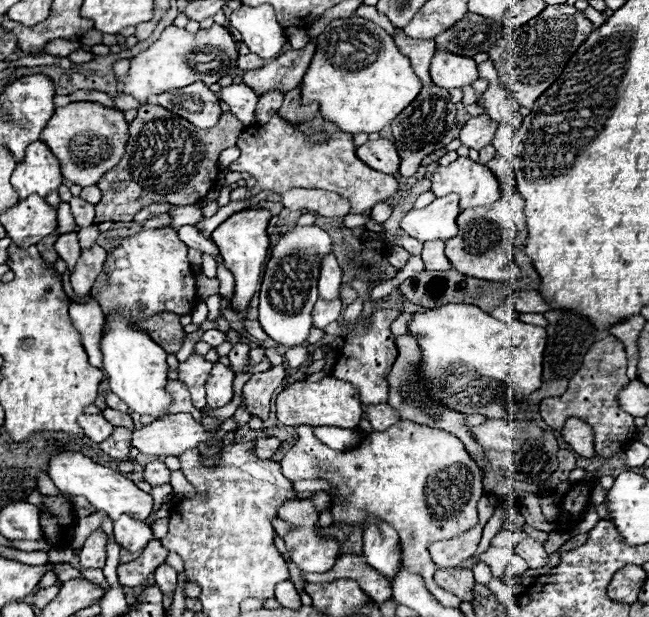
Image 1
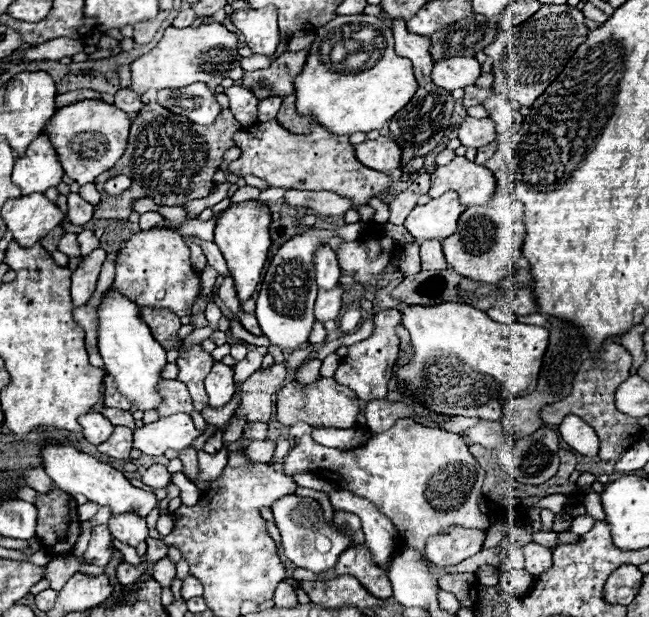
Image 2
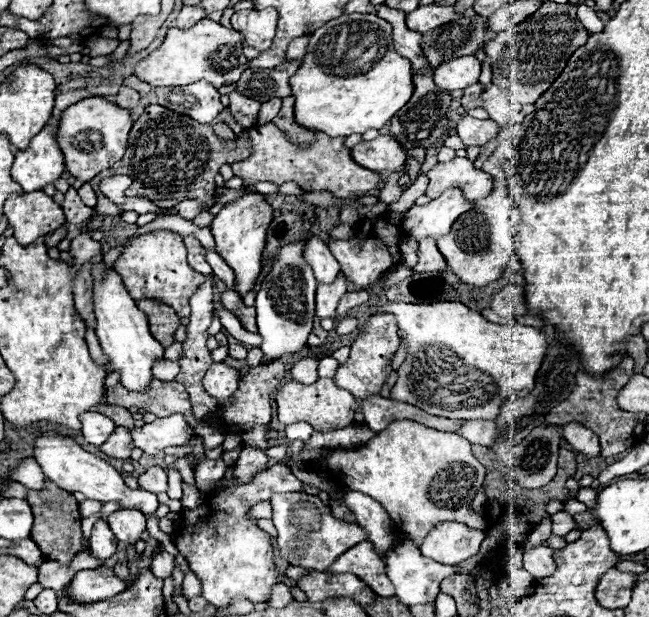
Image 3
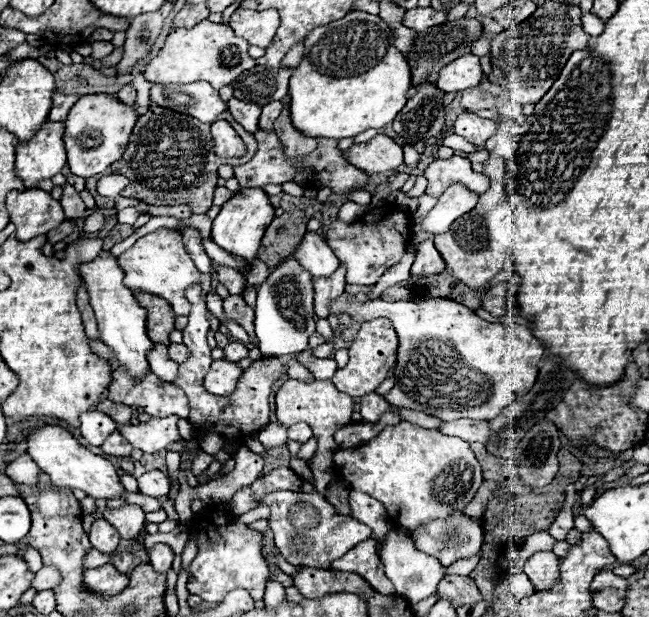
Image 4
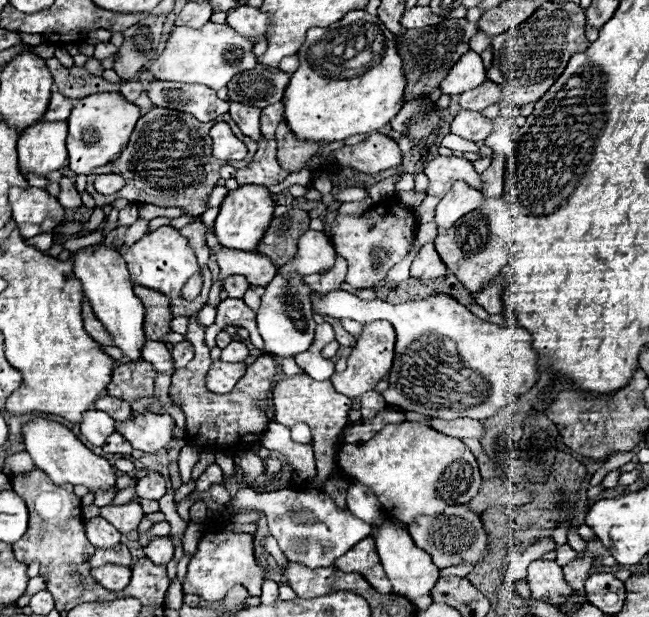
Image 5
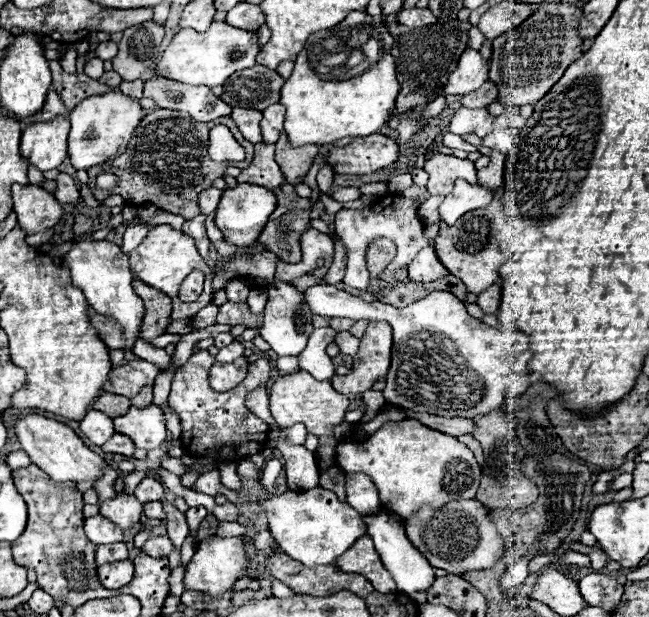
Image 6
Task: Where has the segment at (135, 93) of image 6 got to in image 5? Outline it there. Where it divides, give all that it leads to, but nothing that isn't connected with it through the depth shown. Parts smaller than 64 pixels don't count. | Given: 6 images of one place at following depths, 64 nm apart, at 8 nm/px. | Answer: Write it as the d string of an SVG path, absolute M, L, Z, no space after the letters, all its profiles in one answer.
M132 80L132 82L124 82L122 88L120 88L120 94L124 94L126 100L134 102L140 94L142 94L142 84L138 80Z

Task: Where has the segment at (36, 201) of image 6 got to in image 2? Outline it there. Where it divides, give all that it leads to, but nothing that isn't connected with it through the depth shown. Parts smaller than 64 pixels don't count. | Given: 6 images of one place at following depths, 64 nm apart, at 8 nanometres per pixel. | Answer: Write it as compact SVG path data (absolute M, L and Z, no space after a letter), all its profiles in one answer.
M32 194L8 200L2 218L20 246L32 246L60 226L64 214L44 194Z

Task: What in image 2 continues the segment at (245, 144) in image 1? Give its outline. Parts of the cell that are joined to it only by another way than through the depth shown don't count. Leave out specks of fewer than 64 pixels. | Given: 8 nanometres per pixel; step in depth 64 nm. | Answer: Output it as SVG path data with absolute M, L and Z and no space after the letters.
M272 120L264 124L252 124L252 128L236 132L234 140L242 148L242 156L230 162L230 174L258 176L274 188L330 190L342 198L350 198L354 208L368 204L370 198L376 198L392 188L390 176L370 170L356 160L354 146L348 142L348 136L330 134L320 124L312 124L308 136L296 136Z

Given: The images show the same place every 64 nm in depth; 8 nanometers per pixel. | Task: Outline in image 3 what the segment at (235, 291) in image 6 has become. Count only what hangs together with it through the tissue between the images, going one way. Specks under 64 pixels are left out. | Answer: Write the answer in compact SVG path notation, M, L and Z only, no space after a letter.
M208 252L208 254L206 254L206 260L210 262L210 266L212 266L212 270L214 270L214 276L220 278L230 290L236 290L234 270L232 270L232 268L230 268L218 254L214 254L214 252Z

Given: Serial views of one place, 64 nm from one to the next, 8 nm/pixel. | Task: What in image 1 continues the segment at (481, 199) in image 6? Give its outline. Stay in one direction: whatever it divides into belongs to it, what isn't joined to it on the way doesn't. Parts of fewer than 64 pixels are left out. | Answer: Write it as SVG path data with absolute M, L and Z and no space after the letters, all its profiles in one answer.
M448 194L436 198L420 210L410 210L400 222L400 228L406 230L410 236L418 238L420 242L448 240L458 232L456 218L460 212L462 210L458 206L456 194Z

